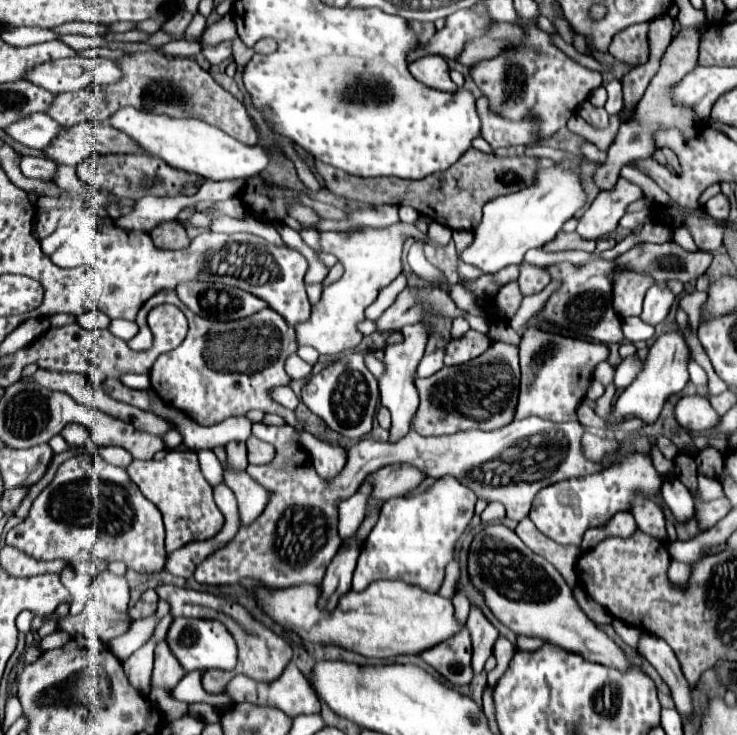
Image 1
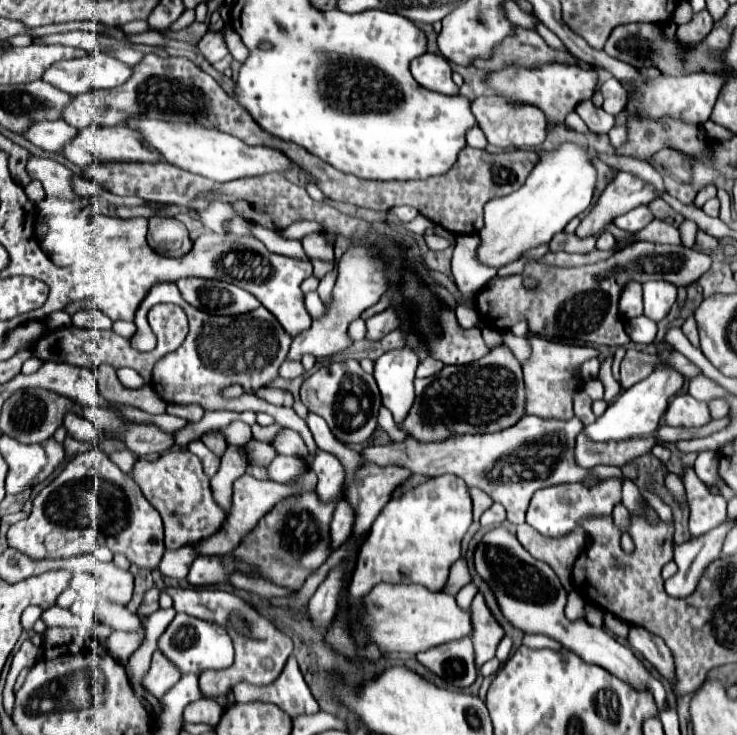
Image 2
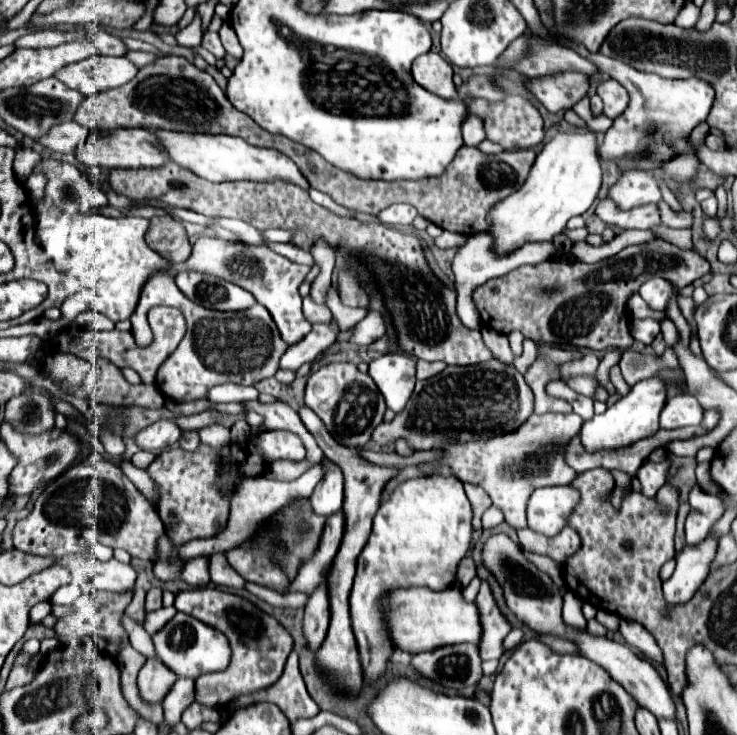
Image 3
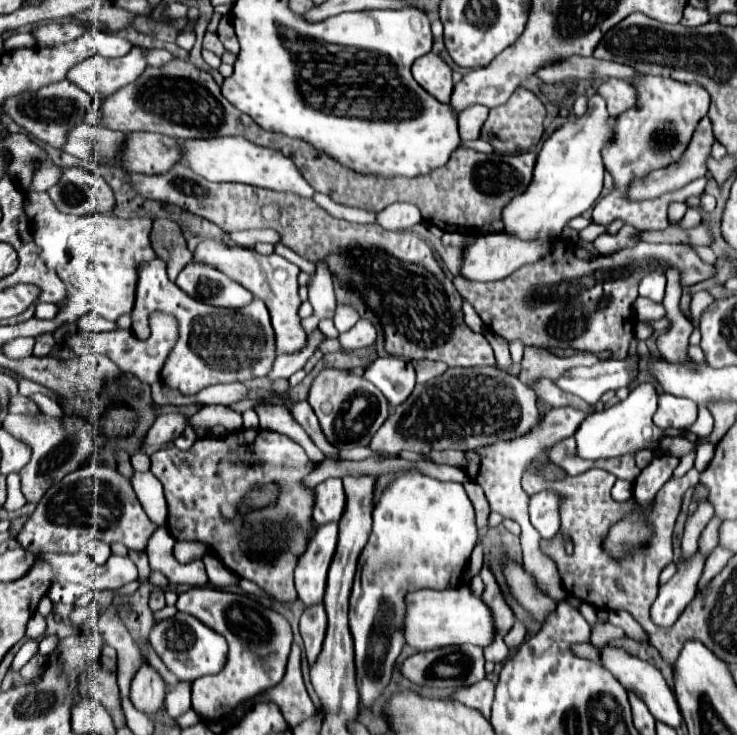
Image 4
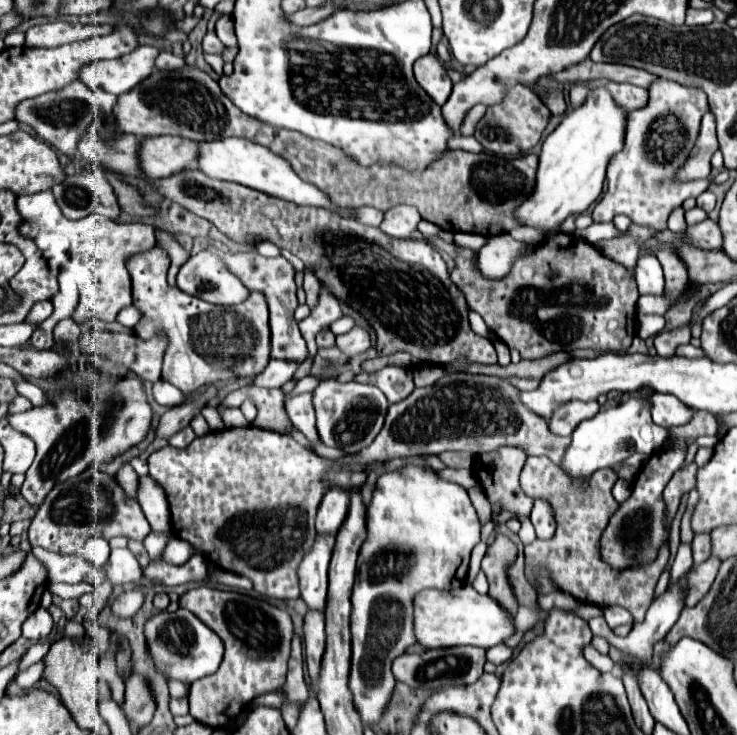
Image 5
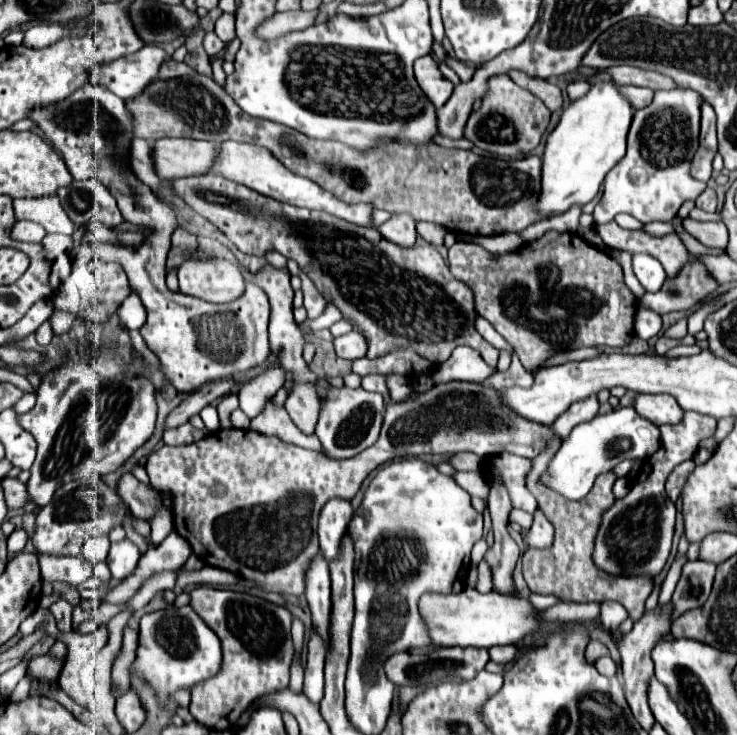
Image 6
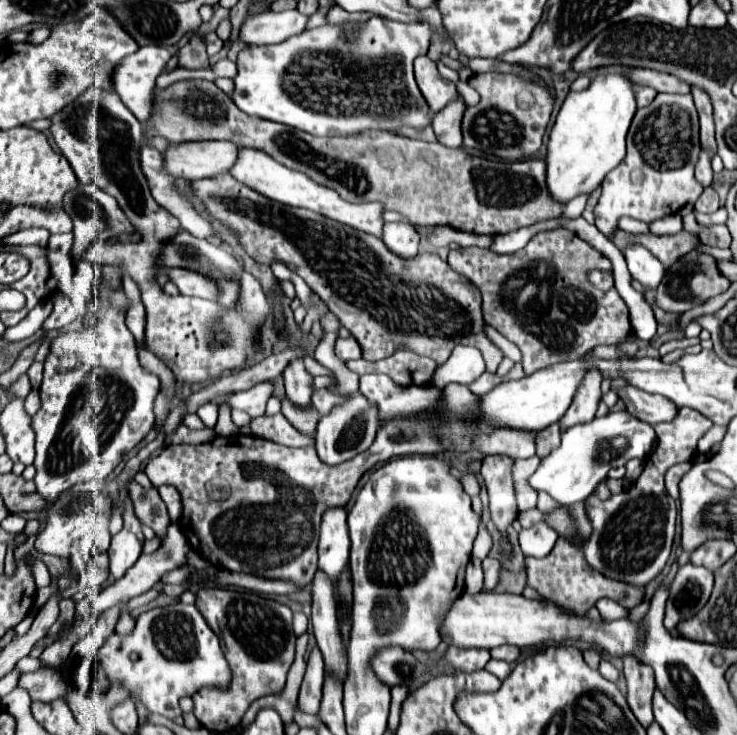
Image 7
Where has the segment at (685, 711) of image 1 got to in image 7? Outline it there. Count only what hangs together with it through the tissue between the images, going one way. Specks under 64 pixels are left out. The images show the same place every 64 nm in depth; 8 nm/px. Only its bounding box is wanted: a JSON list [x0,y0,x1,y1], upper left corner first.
[596,598,626,620]

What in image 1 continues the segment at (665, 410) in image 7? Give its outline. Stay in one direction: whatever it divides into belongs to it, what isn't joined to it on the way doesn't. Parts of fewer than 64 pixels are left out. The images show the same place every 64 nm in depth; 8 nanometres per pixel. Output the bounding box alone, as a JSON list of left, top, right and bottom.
[674,396,720,430]

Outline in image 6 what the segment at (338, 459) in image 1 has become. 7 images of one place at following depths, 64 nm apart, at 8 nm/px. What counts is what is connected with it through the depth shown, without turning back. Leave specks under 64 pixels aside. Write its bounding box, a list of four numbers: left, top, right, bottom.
[320,500,354,564]

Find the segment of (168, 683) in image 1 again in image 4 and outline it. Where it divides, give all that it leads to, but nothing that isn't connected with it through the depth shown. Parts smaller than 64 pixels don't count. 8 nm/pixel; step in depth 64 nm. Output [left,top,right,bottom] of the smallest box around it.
[130,664,166,716]

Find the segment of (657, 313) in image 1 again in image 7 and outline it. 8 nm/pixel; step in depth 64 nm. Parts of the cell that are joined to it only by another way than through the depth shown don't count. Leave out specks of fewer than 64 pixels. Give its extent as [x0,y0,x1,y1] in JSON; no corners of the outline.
[624,244,664,288]

